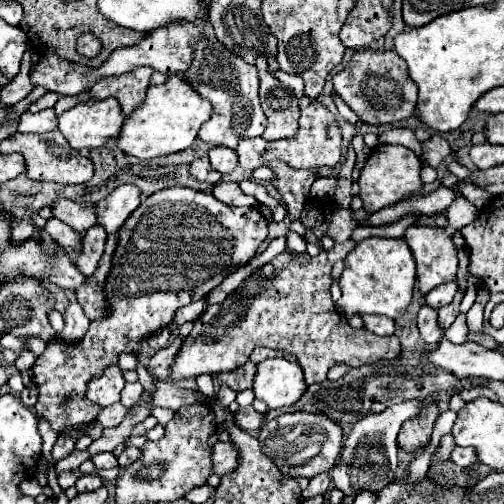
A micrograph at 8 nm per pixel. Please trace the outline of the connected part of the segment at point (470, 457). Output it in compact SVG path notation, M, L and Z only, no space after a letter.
M456 447L452 451L452 461L460 467L470 467L470 469L476 469L480 465L480 461L476 461L476 451L472 451L472 447Z

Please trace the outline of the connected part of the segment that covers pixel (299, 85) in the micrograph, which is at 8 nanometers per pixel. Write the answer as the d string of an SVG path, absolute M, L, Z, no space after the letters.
M274 71L274 77L278 77L278 80L285 83L288 87L292 87L298 99L304 97L304 79L300 75L288 75L284 71Z

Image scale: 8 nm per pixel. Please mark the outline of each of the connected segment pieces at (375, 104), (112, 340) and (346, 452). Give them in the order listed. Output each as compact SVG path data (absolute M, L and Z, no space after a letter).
M356 51L348 65L334 75L334 93L370 125L388 125L404 121L414 115L418 101L418 87L410 79L404 59L396 51Z
M170 187L150 195L128 217L128 223L124 223L118 233L118 247L114 253L110 277L106 281L106 299L112 309L110 317L102 321L92 321L88 333L78 345L64 343L58 339L50 341L46 345L46 351L36 359L32 367L32 373L36 377L34 381L38 387L38 403L34 405L34 411L44 417L54 431L92 423L100 411L100 405L94 405L92 401L84 399L86 383L92 377L98 377L104 367L116 363L122 351L138 351L138 341L166 327L166 323L172 321L176 309L208 295L230 273L246 265L256 255L258 247L266 241L266 237L268 223L256 207L230 207L226 203L220 203L212 193L194 191L186 187Z
M434 393L426 399L418 399L418 401L404 401L400 405L392 405L382 413L372 413L366 415L364 419L360 419L354 429L350 431L348 439L344 441L340 459L336 461L336 467L332 469L332 483L336 489L340 489L344 495L356 495L360 493L364 487L368 491L378 491L384 489L386 485L390 485L394 481L394 471L396 471L396 453L398 453L398 445L396 445L396 435L402 427L402 423L410 417L416 417L420 411L420 405L424 401L434 401L438 403L440 411L448 409L448 399L450 393Z

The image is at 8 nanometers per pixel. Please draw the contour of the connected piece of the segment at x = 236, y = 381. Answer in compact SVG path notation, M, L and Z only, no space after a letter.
M248 361L248 363L244 363L244 365L240 365L238 369L230 371L230 373L218 375L218 383L230 387L232 391L244 391L244 389L250 389L250 387L252 387L254 371L256 371L256 369L254 369L254 363Z

